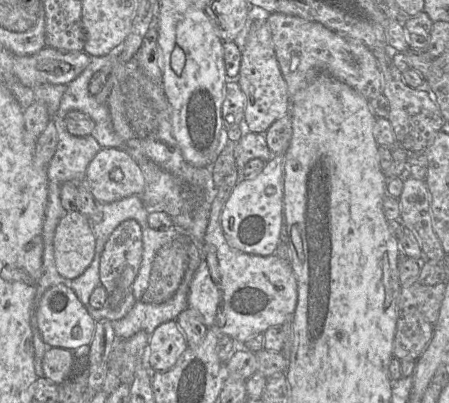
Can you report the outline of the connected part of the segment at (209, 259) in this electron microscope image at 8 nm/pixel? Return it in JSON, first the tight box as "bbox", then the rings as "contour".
{"bbox":[188,170,297,344],"contour":[[[240,170],[231,171],[209,206],[208,225],[204,236],[202,260],[191,280],[188,293],[188,307],[196,311],[203,324],[217,335],[228,335],[243,344],[251,336],[264,333],[274,326],[282,326],[293,314],[297,304],[297,282],[291,264],[276,254],[261,256],[246,254],[231,249],[224,237],[220,215],[236,183],[241,179]]]}

